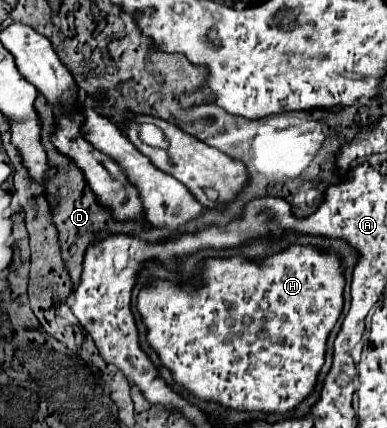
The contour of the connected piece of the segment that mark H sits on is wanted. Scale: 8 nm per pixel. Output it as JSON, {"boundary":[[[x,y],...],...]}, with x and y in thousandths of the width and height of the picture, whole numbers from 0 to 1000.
{"boundary":[[[749,575],[739,589],[708,593],[698,603],[687,603],[682,612],[661,617],[661,612],[636,612],[620,598],[605,603],[548,603],[527,612],[522,626],[522,650],[527,659],[517,659],[512,650],[501,650],[491,659],[491,668],[481,673],[455,673],[439,659],[419,659],[403,654],[393,659],[382,673],[372,673],[357,692],[357,724],[372,743],[372,757],[382,766],[382,799],[393,804],[393,813],[403,822],[413,822],[413,836],[424,846],[424,855],[450,874],[450,888],[486,907],[501,925],[522,930],[522,935],[543,935],[543,939],[568,939],[589,953],[610,953],[610,958],[641,958],[641,963],[744,963],[760,949],[770,949],[806,911],[817,897],[817,879],[837,850],[837,827],[842,827],[842,794],[853,771],[863,766],[879,729],[884,729],[884,678],[889,678],[889,645],[884,645],[884,626],[879,626],[879,607],[863,593],[832,593],[817,589],[817,579],[806,575]]]}

